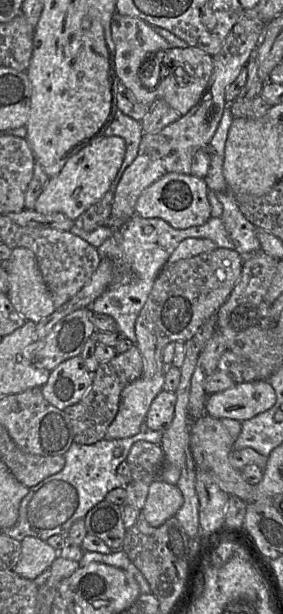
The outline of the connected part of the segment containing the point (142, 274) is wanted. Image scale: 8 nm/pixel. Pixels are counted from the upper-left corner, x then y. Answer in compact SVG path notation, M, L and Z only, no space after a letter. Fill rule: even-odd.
M134 214L118 229L114 229L113 235L97 248L101 258L109 258L116 265L116 279L91 304L90 309L95 313L111 316L117 324L117 330L121 337L125 337L135 344L135 321L148 299L155 279L174 250L187 238L210 239L216 243L217 247L235 250L235 245L230 239L221 217L210 217L203 225L175 229L161 218L142 218Z

